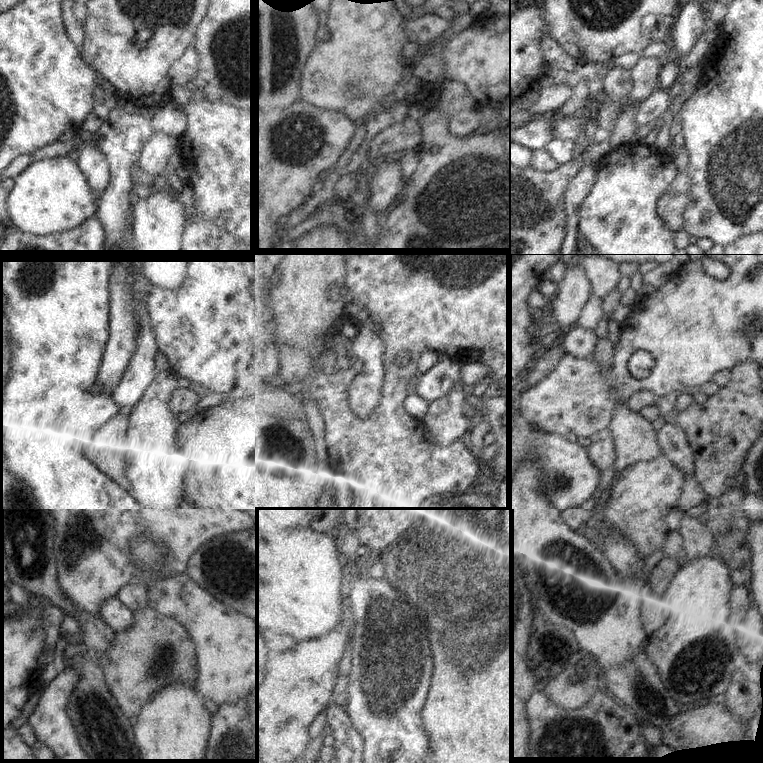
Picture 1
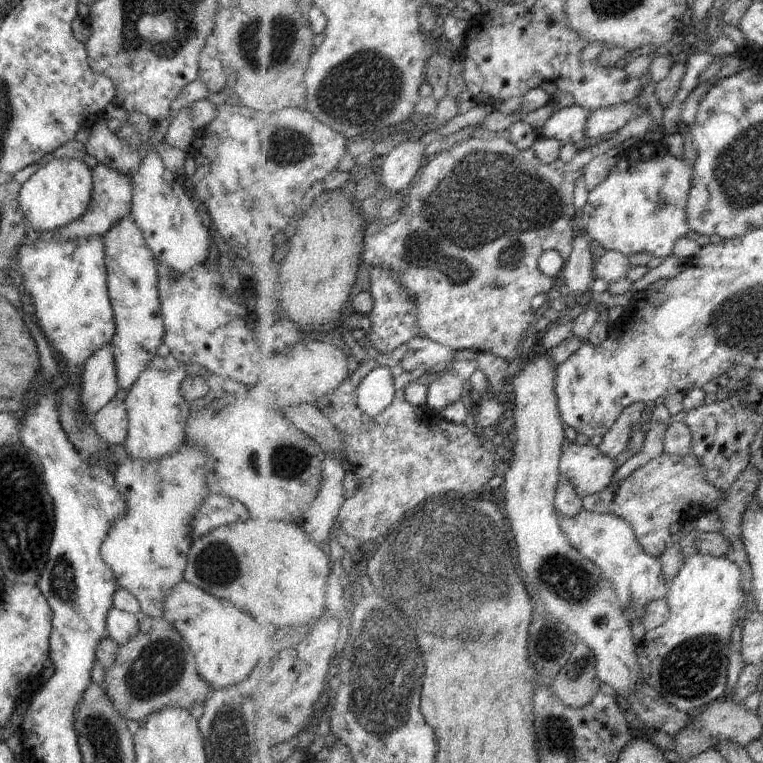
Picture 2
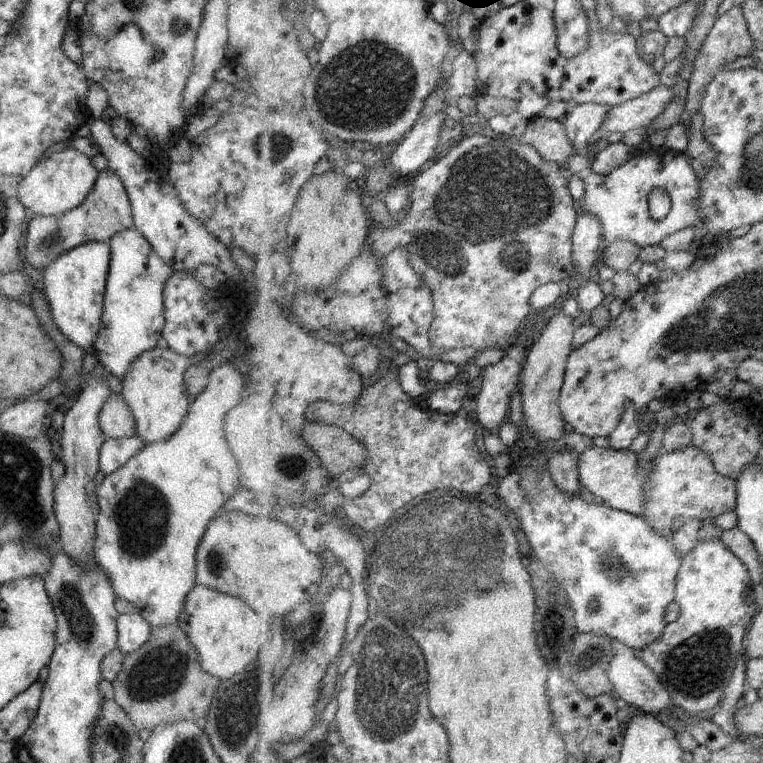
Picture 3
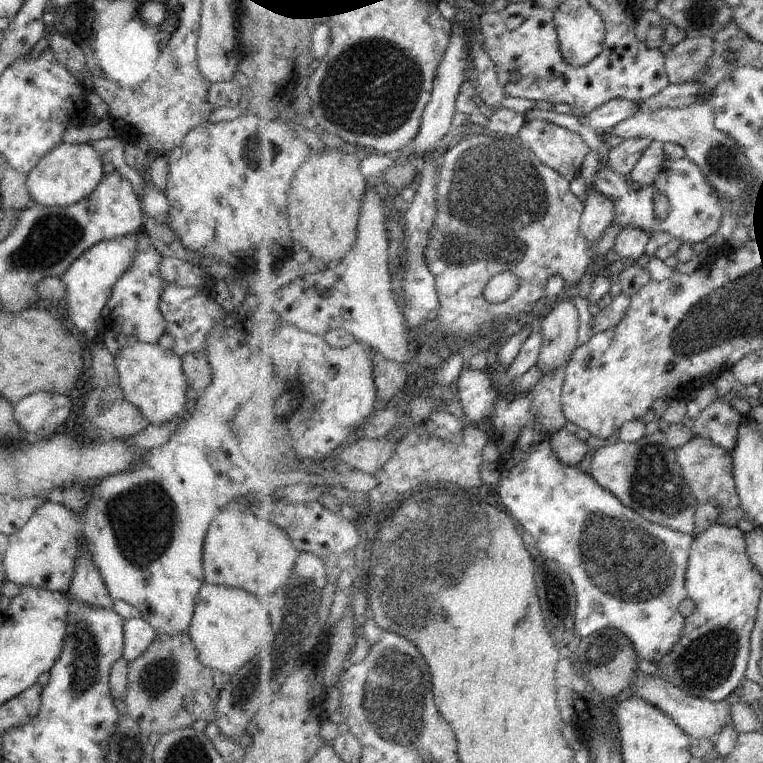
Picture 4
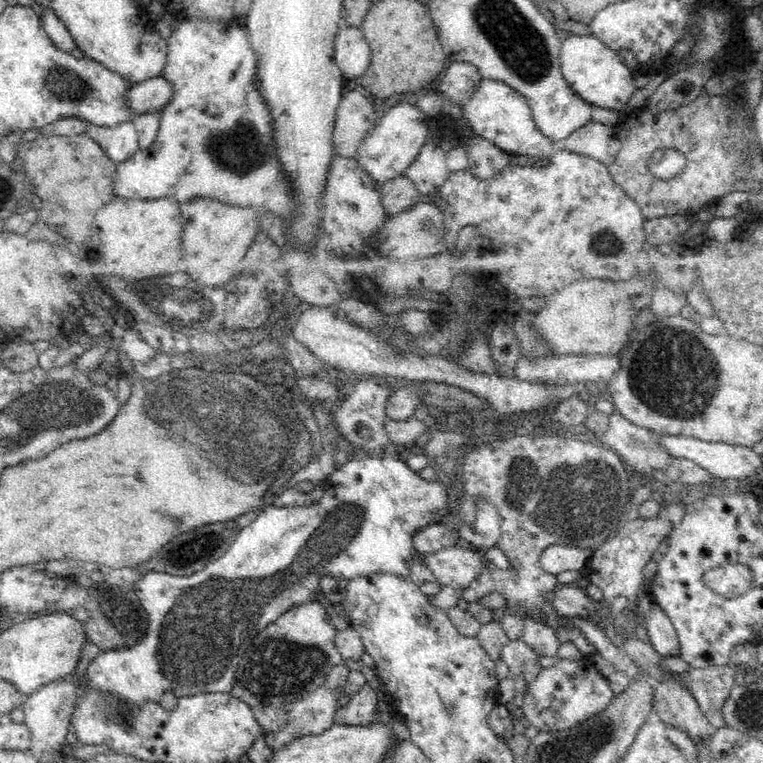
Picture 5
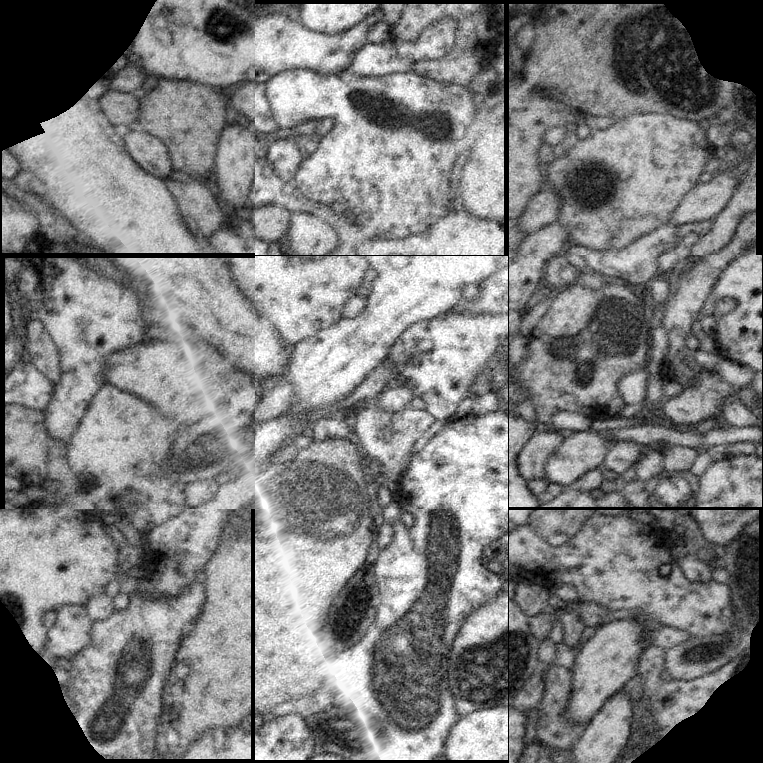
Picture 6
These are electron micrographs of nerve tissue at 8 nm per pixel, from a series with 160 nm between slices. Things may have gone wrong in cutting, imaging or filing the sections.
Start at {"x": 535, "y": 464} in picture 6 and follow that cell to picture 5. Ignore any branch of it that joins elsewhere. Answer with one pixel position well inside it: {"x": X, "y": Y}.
{"x": 433, "y": 538}

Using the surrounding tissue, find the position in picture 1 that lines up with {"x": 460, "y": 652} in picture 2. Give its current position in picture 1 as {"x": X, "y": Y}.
{"x": 468, "y": 654}

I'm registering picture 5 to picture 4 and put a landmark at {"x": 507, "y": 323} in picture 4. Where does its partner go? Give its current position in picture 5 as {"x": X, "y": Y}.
{"x": 442, "y": 506}

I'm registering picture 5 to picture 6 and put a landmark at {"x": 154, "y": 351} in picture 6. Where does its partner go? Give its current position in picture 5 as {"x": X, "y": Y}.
{"x": 230, "y": 199}

